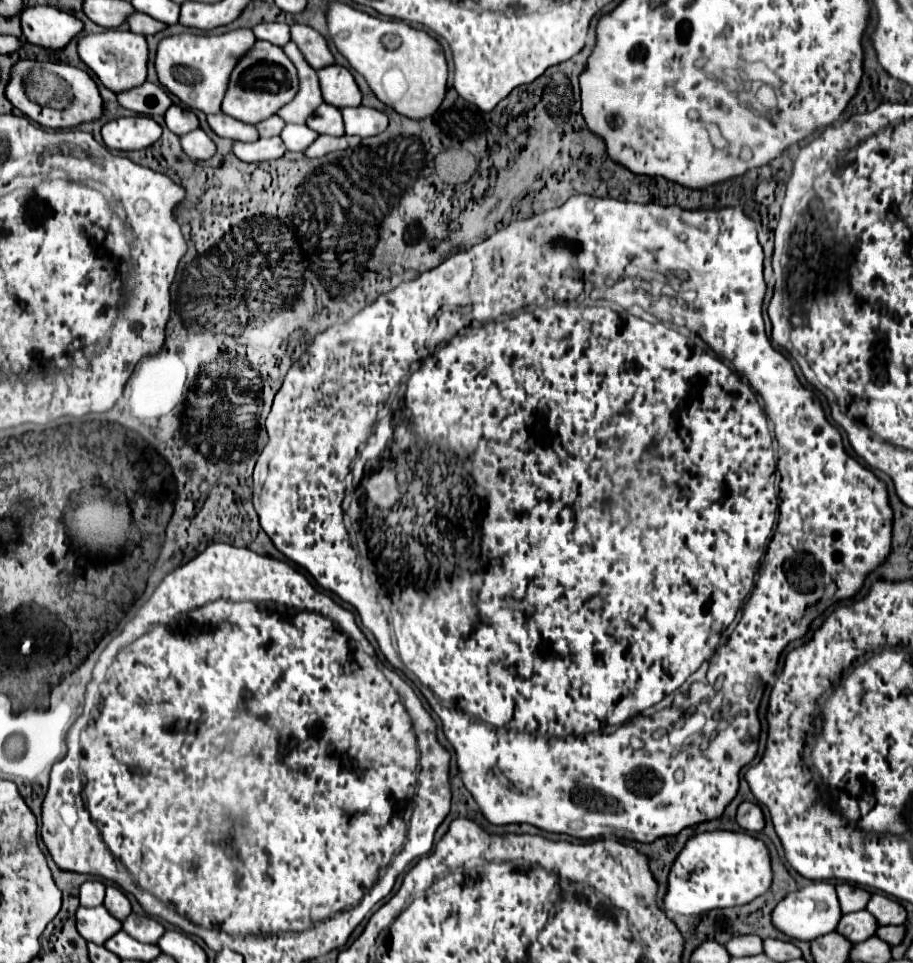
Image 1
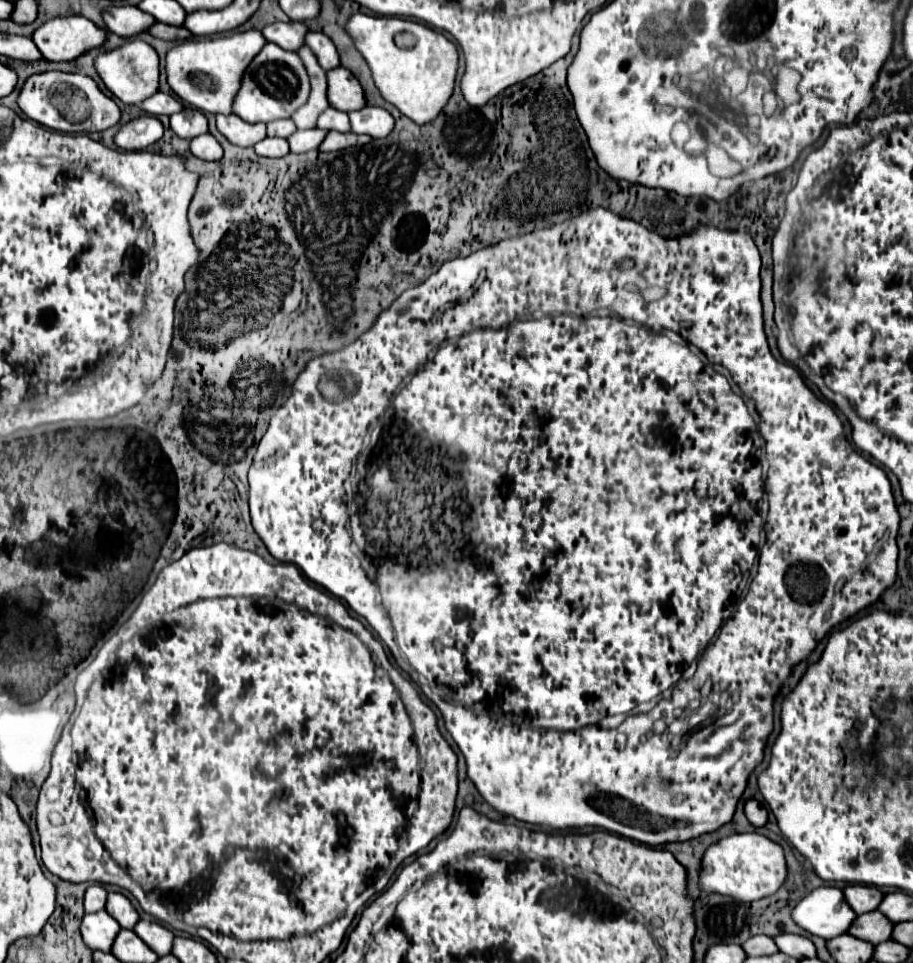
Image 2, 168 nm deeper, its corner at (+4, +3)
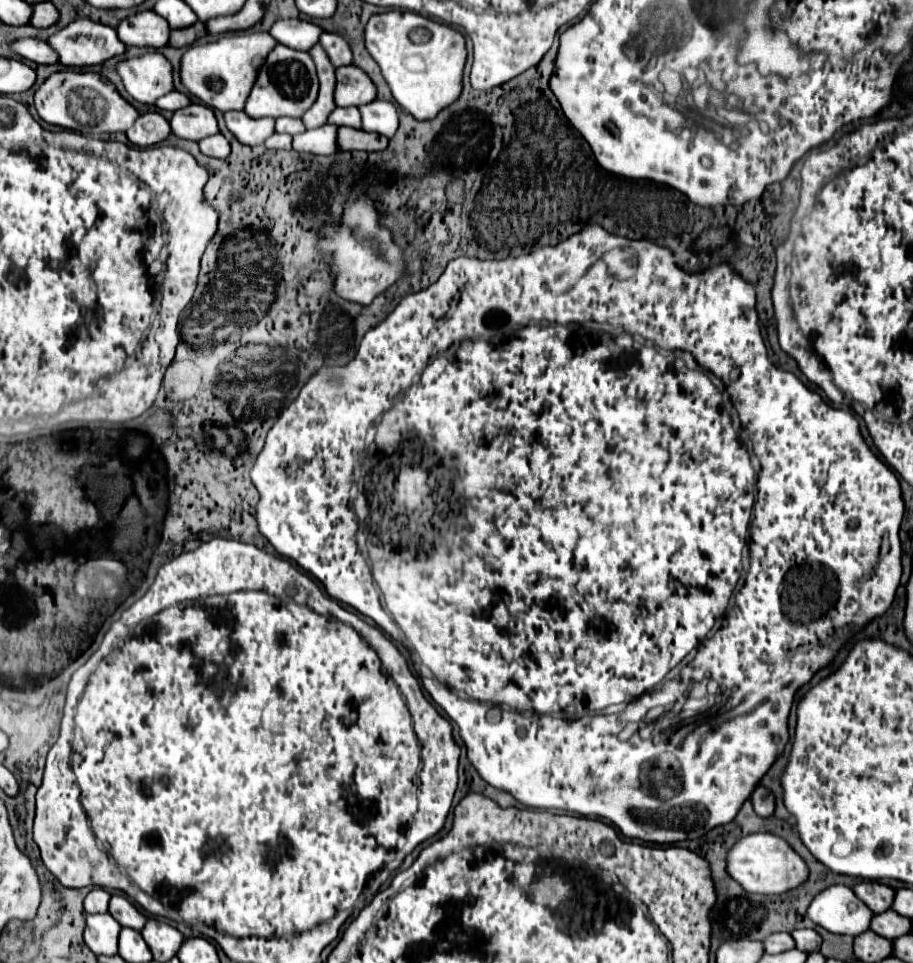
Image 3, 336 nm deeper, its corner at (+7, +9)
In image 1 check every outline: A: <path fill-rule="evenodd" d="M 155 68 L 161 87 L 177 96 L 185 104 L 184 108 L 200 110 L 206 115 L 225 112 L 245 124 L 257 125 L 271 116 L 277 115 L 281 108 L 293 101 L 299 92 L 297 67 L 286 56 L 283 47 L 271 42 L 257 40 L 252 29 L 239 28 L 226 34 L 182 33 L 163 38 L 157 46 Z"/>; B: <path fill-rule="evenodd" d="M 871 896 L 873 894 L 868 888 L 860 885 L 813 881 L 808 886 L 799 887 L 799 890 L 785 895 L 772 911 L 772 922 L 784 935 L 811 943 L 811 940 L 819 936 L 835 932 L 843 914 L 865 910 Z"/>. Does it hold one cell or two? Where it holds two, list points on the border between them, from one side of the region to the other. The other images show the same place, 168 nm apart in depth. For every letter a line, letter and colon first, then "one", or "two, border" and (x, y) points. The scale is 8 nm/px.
A: two, border (257, 41), (233, 67), (221, 101), (221, 110)
B: two, border (836, 882), (834, 885), (836, 897), (843, 913)

